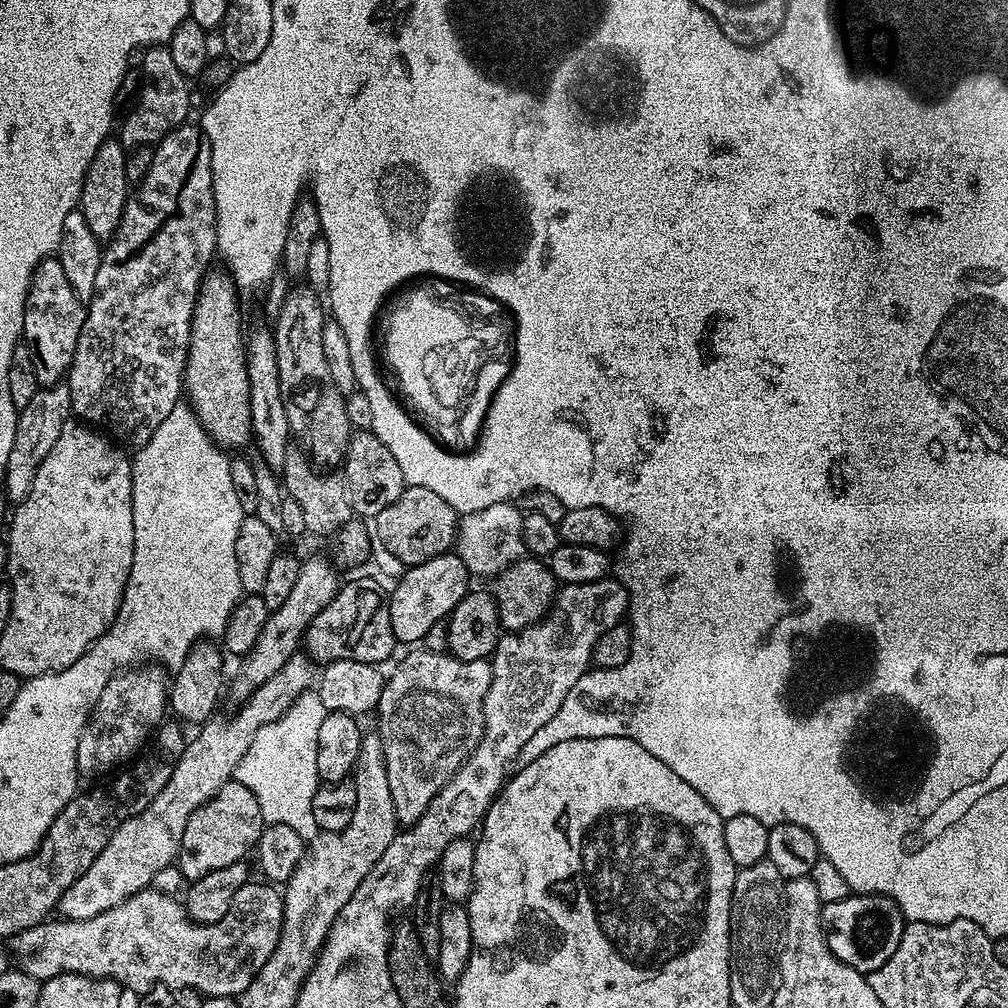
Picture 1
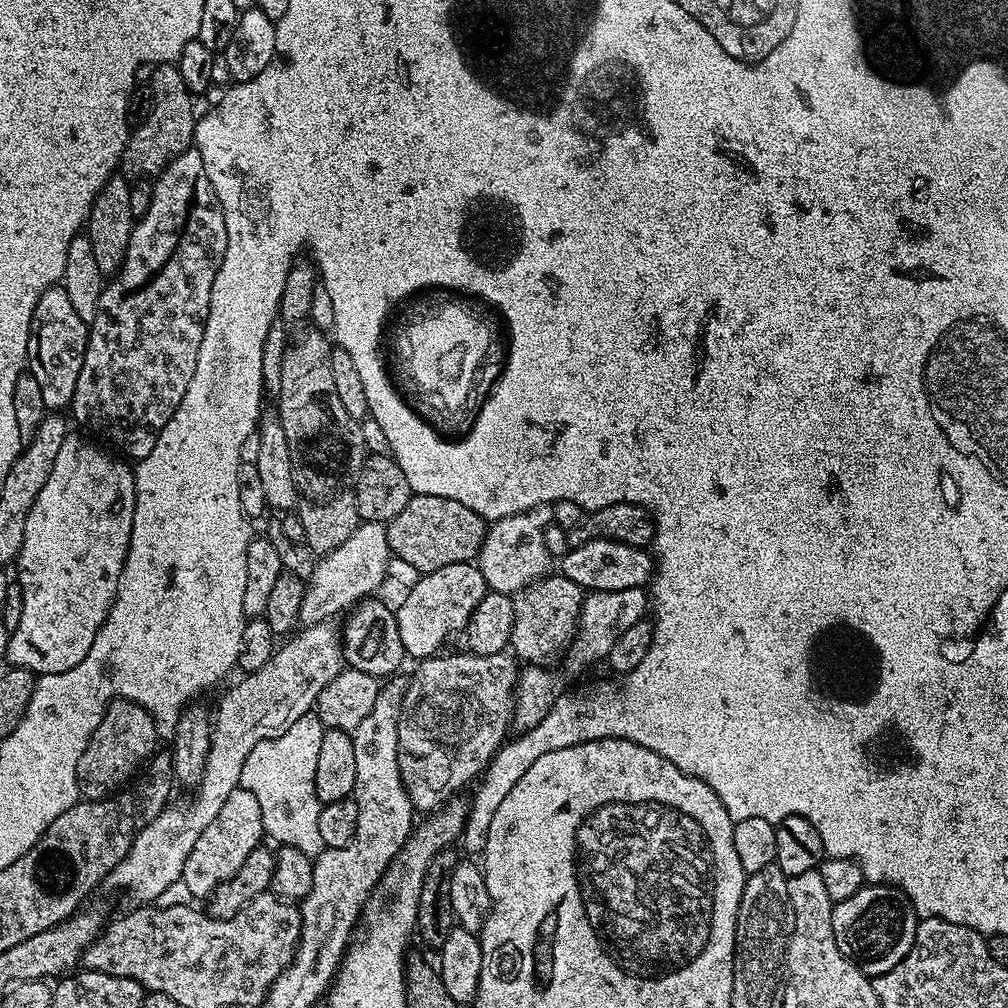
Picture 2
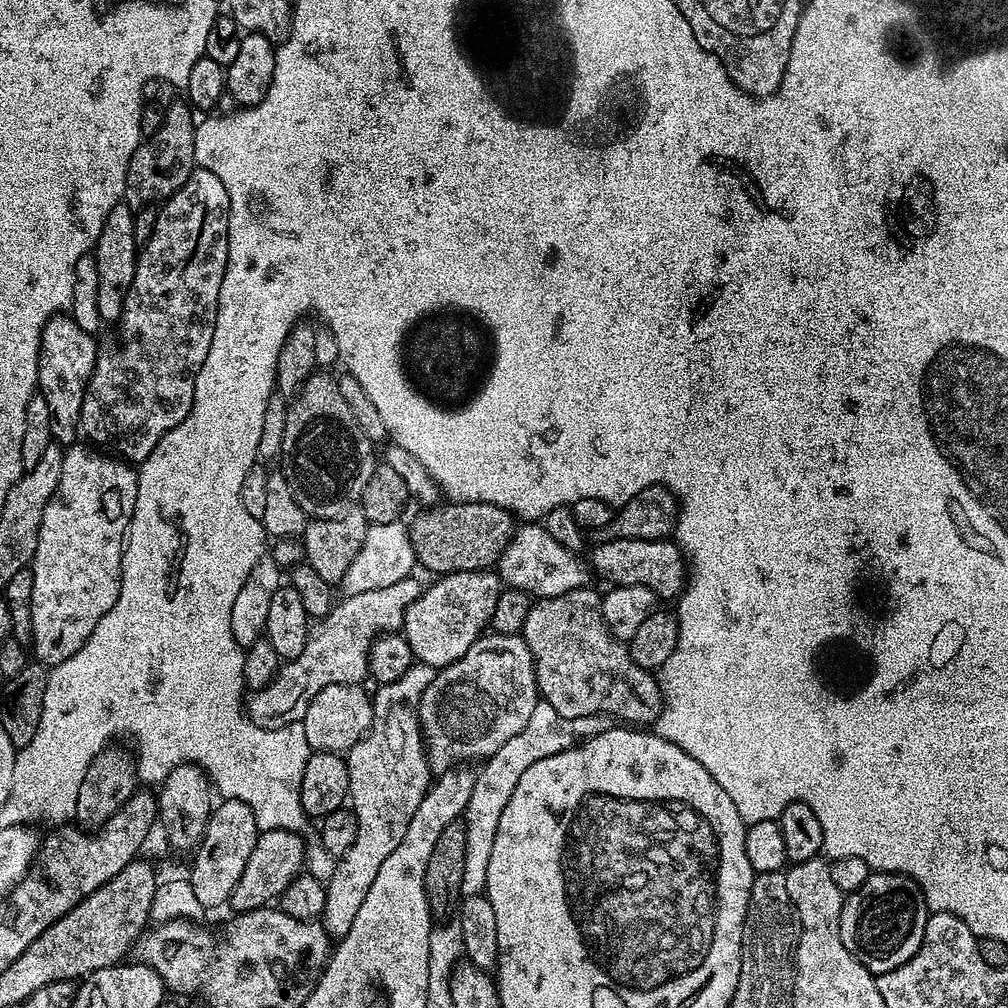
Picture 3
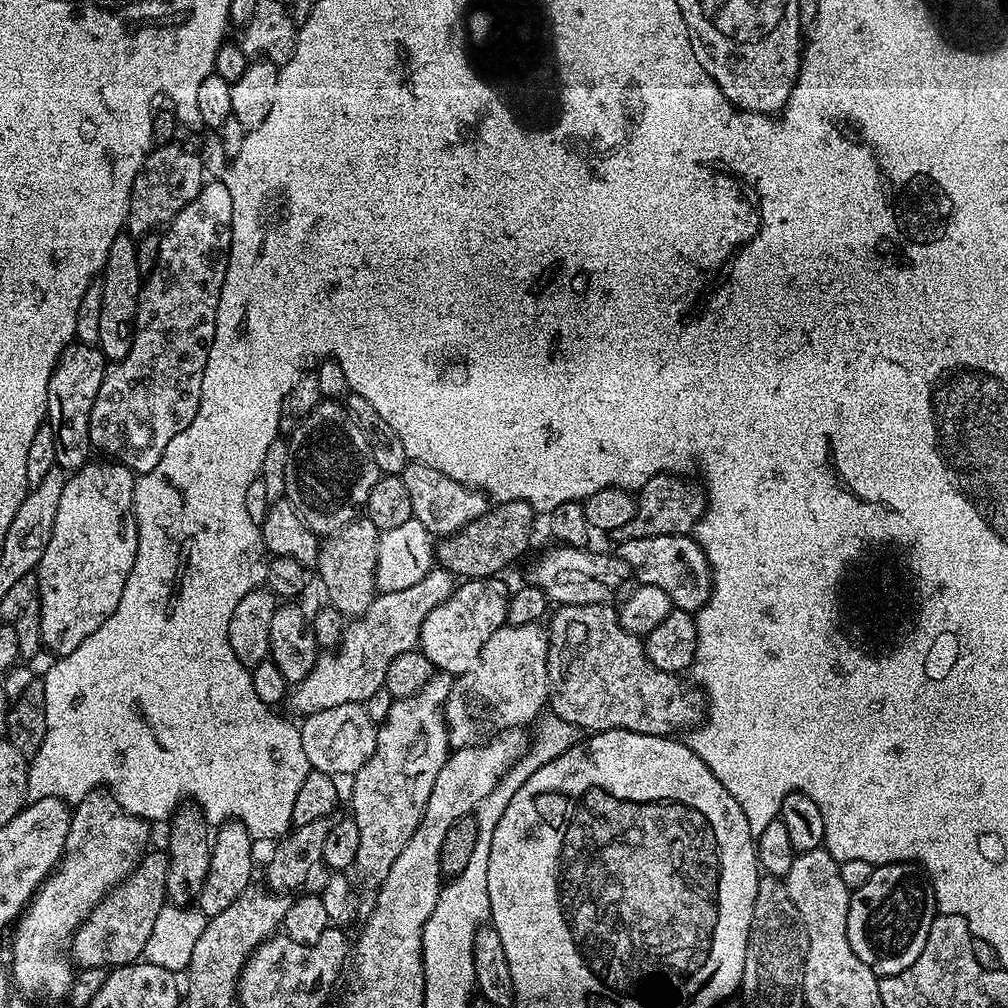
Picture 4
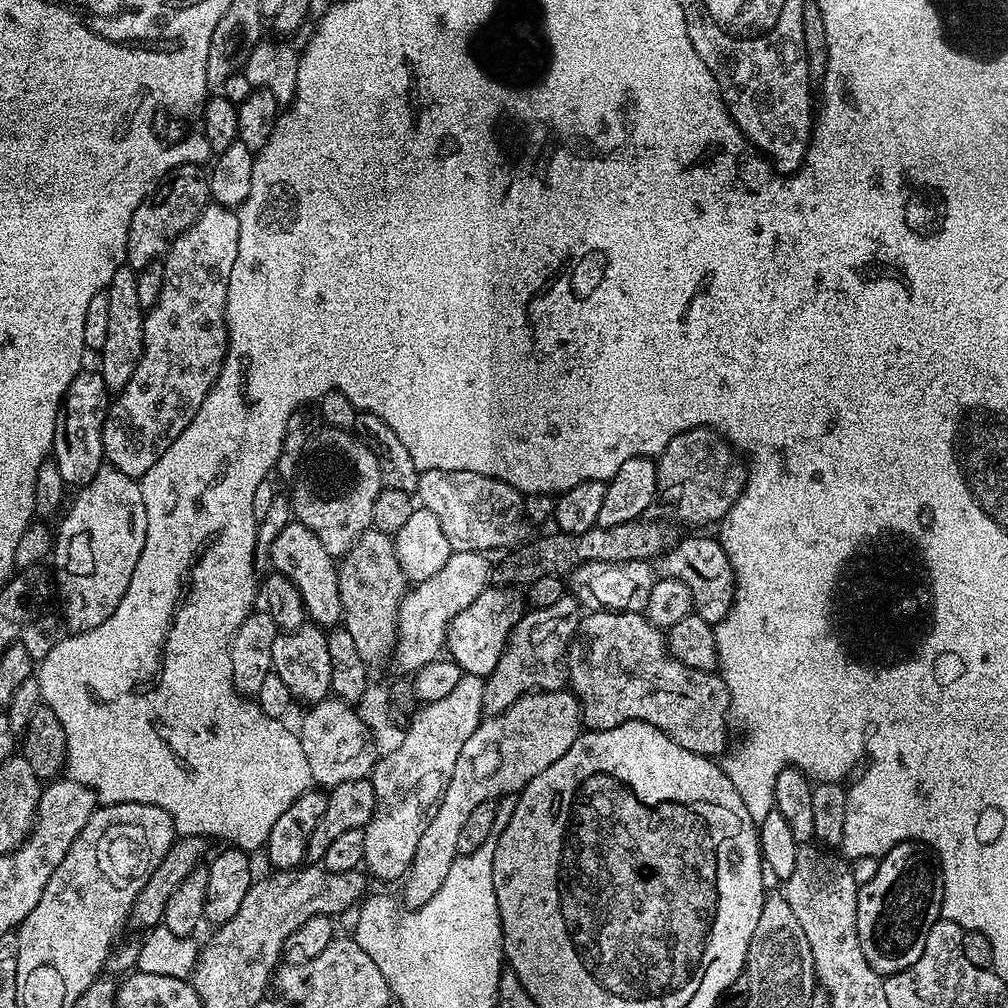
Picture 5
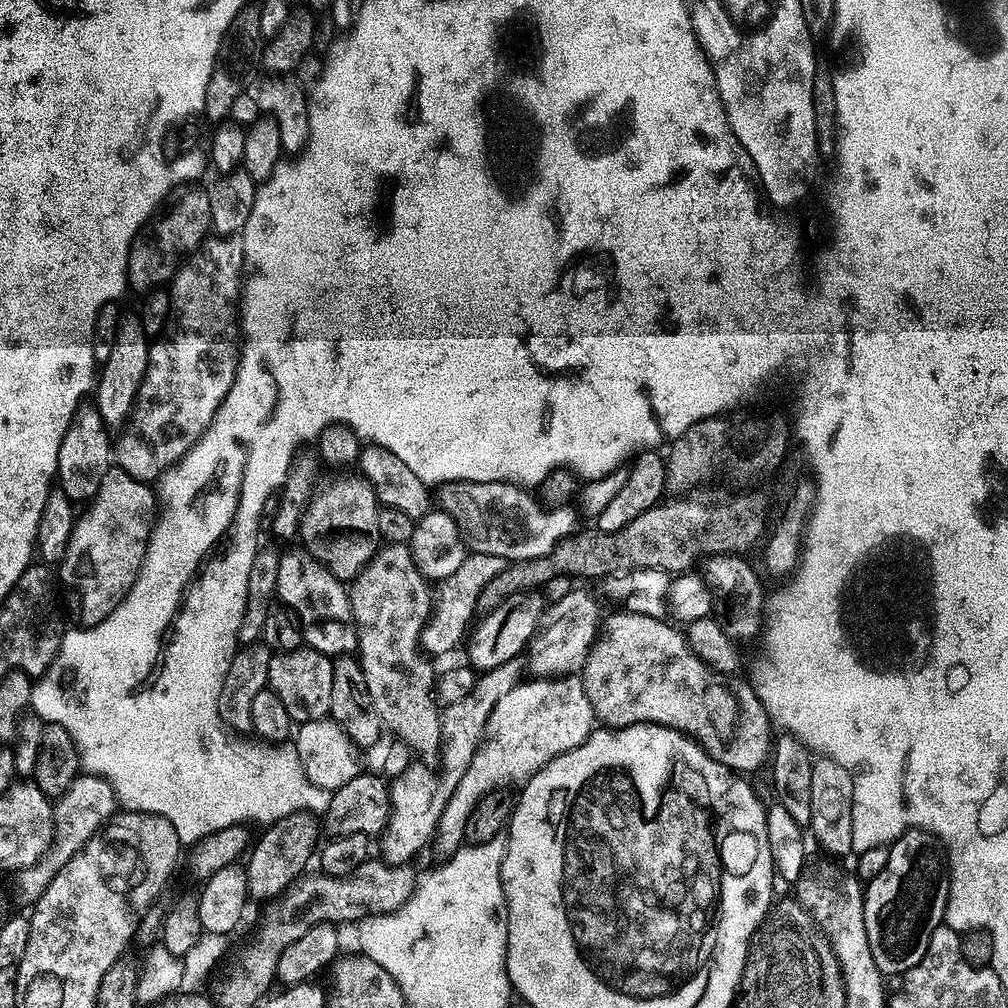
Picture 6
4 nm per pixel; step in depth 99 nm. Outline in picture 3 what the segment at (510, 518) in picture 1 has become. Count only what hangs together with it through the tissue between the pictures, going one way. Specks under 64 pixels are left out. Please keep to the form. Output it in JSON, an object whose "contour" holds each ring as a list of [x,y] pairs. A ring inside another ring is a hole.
{"contour":[[[524,522],[513,531],[510,542],[500,555],[498,575],[507,587],[527,592],[533,598],[543,598],[585,587],[589,583],[590,572],[577,553],[558,546],[543,526],[536,522]]]}

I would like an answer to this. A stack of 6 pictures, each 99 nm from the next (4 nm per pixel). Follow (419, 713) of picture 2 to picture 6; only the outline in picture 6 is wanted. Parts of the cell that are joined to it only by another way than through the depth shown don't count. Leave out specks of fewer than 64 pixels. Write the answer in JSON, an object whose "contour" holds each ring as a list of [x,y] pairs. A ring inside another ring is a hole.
{"contour":[[[573,586],[570,594],[566,594],[566,598],[555,601],[547,609],[542,627],[532,637],[531,675],[536,678],[548,678],[553,674],[570,674],[579,669],[598,639],[598,629],[601,624],[599,602],[586,589]]]}

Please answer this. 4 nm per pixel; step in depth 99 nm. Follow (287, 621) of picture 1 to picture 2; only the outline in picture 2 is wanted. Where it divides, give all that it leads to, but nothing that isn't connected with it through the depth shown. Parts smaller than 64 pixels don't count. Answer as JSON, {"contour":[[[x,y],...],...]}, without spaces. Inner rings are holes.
{"contour":[[[361,523],[360,527],[342,542],[333,552],[323,553],[317,559],[314,574],[307,580],[304,597],[300,606],[299,623],[323,624],[331,621],[331,616],[347,613],[361,600],[371,597],[372,592],[384,580],[388,572],[388,560],[393,559],[388,545],[388,530],[384,524]]]}

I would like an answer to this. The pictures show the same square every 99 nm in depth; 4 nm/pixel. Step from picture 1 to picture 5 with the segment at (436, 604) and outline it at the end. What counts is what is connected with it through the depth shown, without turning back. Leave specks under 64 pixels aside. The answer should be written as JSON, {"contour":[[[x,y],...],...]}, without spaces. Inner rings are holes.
{"contour":[[[489,586],[484,589],[462,614],[458,614],[450,622],[448,627],[448,639],[446,652],[461,670],[461,673],[469,676],[487,676],[498,666],[505,648],[508,646],[508,636],[512,627],[524,616],[526,600],[520,596],[515,587],[501,588]]]}

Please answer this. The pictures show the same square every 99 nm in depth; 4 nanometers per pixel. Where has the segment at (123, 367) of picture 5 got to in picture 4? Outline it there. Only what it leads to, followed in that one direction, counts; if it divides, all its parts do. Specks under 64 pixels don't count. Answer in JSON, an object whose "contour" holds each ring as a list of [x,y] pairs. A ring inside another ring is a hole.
{"contour":[[[127,234],[114,238],[114,243],[110,246],[110,254],[106,254],[103,273],[98,280],[102,286],[98,347],[105,361],[108,362],[124,360],[126,354],[130,354],[132,336],[136,333],[136,307],[142,283],[142,275],[137,265],[136,243],[137,241]]]}

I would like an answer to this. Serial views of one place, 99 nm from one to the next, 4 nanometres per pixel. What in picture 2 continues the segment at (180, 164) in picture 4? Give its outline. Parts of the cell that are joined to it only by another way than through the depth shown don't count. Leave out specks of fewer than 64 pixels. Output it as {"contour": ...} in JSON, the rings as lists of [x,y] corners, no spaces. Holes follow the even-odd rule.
{"contour":[[[175,63],[157,64],[152,72],[152,105],[140,125],[131,129],[128,144],[118,161],[118,168],[129,181],[144,177],[155,178],[178,154],[193,147],[198,112],[192,105],[194,93],[182,82],[182,74]]]}

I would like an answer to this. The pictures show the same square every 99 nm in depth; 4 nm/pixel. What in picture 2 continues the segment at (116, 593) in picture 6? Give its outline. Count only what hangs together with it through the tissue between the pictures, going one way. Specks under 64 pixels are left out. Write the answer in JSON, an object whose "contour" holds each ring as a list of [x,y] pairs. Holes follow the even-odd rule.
{"contour":[[[70,434],[62,442],[62,450],[58,450],[58,458],[54,458],[54,470],[50,470],[46,486],[38,490],[38,498],[34,498],[34,506],[30,506],[22,550],[14,561],[14,568],[20,571],[22,618],[18,618],[18,626],[11,629],[6,659],[11,667],[24,668],[37,677],[62,674],[78,666],[78,662],[90,654],[90,646],[94,646],[94,638],[116,600],[124,561],[128,559],[136,505],[136,477],[123,459],[107,456],[91,444],[91,439],[88,440]]]}

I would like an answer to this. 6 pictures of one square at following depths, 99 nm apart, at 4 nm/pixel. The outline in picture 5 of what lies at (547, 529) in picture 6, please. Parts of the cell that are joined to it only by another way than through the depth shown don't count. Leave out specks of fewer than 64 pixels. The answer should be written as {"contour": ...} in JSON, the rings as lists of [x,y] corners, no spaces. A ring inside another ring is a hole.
{"contour":[[[423,470],[414,496],[419,507],[438,518],[453,552],[492,554],[495,548],[511,550],[529,539],[525,497],[493,476],[470,470]]]}

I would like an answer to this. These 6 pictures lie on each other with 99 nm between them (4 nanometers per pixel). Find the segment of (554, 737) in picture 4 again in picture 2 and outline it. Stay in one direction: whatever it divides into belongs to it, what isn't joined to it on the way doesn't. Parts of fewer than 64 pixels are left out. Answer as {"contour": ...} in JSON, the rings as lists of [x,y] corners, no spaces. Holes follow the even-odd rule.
{"contour":[[[544,720],[538,722],[538,726],[527,729],[523,736],[524,740],[516,740],[513,744],[508,742],[500,748],[482,773],[482,779],[479,781],[480,789],[470,796],[468,821],[462,837],[462,845],[464,844],[465,850],[468,851],[465,853],[483,853],[486,846],[486,834],[490,834],[490,818],[494,818],[494,810],[498,810],[502,798],[506,798],[506,794],[510,794],[514,782],[518,782],[518,778],[522,778],[522,774],[526,774],[526,770],[530,770],[530,766],[534,766],[534,762],[538,758],[542,758],[542,754],[550,754],[550,750],[562,750],[566,746],[576,744],[572,740],[552,740],[552,732],[544,732]]]}

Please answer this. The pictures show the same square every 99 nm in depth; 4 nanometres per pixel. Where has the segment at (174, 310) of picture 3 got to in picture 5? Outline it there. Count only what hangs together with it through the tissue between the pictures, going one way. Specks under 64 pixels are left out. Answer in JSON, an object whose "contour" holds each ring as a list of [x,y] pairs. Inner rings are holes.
{"contour":[[[209,202],[202,210],[202,214],[190,225],[180,237],[178,237],[168,248],[163,257],[165,278],[162,279],[162,290],[154,306],[147,309],[144,318],[144,349],[142,358],[138,362],[138,370],[134,370],[134,378],[126,382],[122,391],[115,393],[114,399],[108,405],[108,417],[104,419],[104,429],[102,430],[102,446],[104,447],[105,461],[111,467],[122,470],[122,474],[133,478],[141,478],[153,471],[156,465],[161,463],[169,455],[172,443],[190,426],[194,414],[202,406],[206,394],[212,389],[212,384],[218,378],[218,374],[224,365],[224,356],[228,353],[228,323],[226,322],[226,294],[233,287],[234,273],[236,270],[236,259],[238,258],[238,238],[240,237],[240,216],[231,208],[224,208],[215,202]]]}

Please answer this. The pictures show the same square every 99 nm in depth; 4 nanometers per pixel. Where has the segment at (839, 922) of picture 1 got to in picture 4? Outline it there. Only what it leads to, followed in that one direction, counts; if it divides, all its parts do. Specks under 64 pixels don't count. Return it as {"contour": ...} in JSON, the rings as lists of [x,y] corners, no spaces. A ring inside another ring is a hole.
{"contour":[[[882,864],[873,867],[870,879],[862,887],[850,895],[850,910],[846,918],[846,934],[850,938],[850,946],[866,966],[875,972],[877,977],[893,976],[922,954],[922,946],[926,946],[926,934],[930,934],[930,926],[937,915],[936,895],[932,889],[932,881],[917,865]]]}

